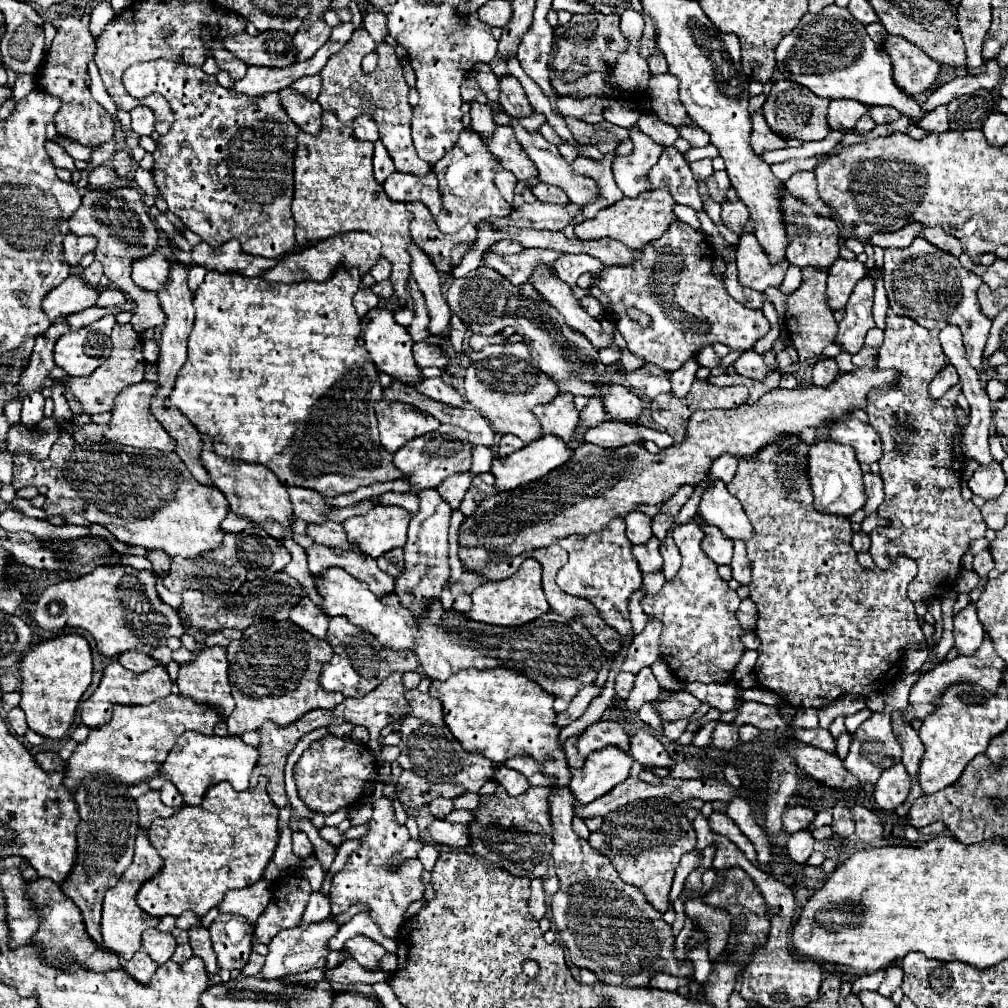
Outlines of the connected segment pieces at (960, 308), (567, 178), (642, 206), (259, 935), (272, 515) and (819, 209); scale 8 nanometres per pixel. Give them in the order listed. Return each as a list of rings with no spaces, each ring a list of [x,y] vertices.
[[[916,238],[908,248],[888,248],[882,266],[890,310],[900,316],[910,316],[920,326],[942,328],[946,324],[958,326],[964,338],[966,358],[976,372],[982,372],[982,352],[990,334],[992,320],[982,314],[976,300],[976,290],[982,280],[974,272],[960,266],[956,256],[934,248],[930,242]]]
[[[500,110],[498,114],[494,114],[494,124],[496,124],[496,126],[510,126],[510,128],[514,130],[516,140],[520,142],[520,146],[524,148],[524,152],[528,154],[528,158],[536,164],[542,182],[546,182],[546,184],[554,184],[554,186],[562,188],[562,190],[568,194],[570,202],[574,202],[574,204],[578,204],[578,206],[586,204],[586,200],[594,200],[594,190],[596,190],[596,188],[594,188],[594,180],[586,180],[584,176],[576,174],[576,172],[572,170],[572,166],[570,166],[568,162],[562,160],[562,156],[560,156],[560,152],[558,152],[558,148],[556,148],[554,144],[546,142],[538,132],[534,134],[534,132],[524,130],[522,124],[520,124],[520,120],[514,120],[514,118],[506,116],[506,112],[502,112],[502,110]]]
[[[668,188],[650,190],[650,192],[644,192],[642,196],[630,198],[630,208],[626,208],[624,202],[618,202],[618,204],[612,204],[610,208],[604,208],[602,212],[598,212],[598,218],[584,220],[582,224],[578,224],[574,228],[574,232],[576,232],[576,238],[580,238],[580,240],[614,238],[614,240],[624,242],[630,248],[644,248],[648,242],[658,240],[670,228],[670,224],[678,222],[676,214],[674,214],[674,204],[676,202],[674,202]]]
[[[292,878],[288,886],[274,890],[270,904],[256,920],[254,940],[258,944],[270,944],[270,940],[286,928],[294,928],[302,922],[302,914],[310,900],[312,888],[304,878]]]
[[[202,436],[202,442],[204,442],[204,448],[200,452],[200,462],[208,470],[212,486],[216,486],[226,496],[228,504],[232,502],[232,510],[238,516],[252,520],[256,526],[264,528],[276,540],[282,540],[282,532],[286,530],[292,532],[292,522],[288,520],[288,516],[292,514],[290,498],[286,492],[286,486],[280,484],[274,472],[270,472],[266,466],[260,466],[260,464],[246,464],[246,462],[216,456],[210,436]]]
[[[796,172],[796,174],[792,174],[792,178],[786,182],[786,190],[794,198],[798,198],[800,202],[812,206],[818,216],[836,218],[830,212],[830,208],[820,200],[820,196],[816,192],[816,176],[814,176],[814,172]]]

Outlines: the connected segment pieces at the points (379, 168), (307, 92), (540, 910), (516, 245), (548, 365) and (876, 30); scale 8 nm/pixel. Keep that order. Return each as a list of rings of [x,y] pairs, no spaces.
[[[378,140],[374,146],[376,146],[376,152],[374,152],[374,174],[376,174],[376,180],[382,184],[386,180],[386,176],[392,174],[396,168],[394,168],[394,162],[390,160],[384,144],[380,144],[380,140]]]
[[[314,74],[314,76],[304,76],[300,80],[294,80],[294,84],[290,84],[290,88],[294,88],[298,94],[302,94],[306,100],[316,100],[318,98],[318,92],[320,92],[320,86],[322,86],[322,80],[320,80],[320,74]]]
[[[540,878],[532,880],[532,896],[530,896],[530,904],[528,906],[530,906],[532,916],[536,916],[536,920],[544,917],[544,912],[546,912],[546,894],[544,894]]]
[[[500,240],[498,244],[494,244],[490,250],[494,252],[504,252],[504,254],[514,254],[514,252],[521,252],[524,246],[518,240]]]
[[[480,266],[468,276],[454,280],[446,292],[446,300],[450,310],[472,326],[474,334],[490,336],[502,332],[506,326],[512,326],[516,334],[524,338],[524,344],[528,346],[534,360],[538,360],[540,370],[558,384],[560,394],[586,398],[598,396],[608,420],[638,424],[642,416],[640,398],[624,384],[610,380],[606,366],[598,360],[598,350],[590,344],[590,340],[570,332],[562,316],[558,316],[558,312],[554,312],[554,308],[550,308],[542,296],[538,296],[538,290],[530,282],[524,286],[514,286],[504,280],[504,276],[498,276],[498,272],[492,268]]]
[[[880,22],[868,24],[868,26],[866,26],[866,32],[868,32],[868,36],[870,36],[874,42],[882,42],[882,40],[886,40],[886,34],[888,34],[888,32],[882,28]]]

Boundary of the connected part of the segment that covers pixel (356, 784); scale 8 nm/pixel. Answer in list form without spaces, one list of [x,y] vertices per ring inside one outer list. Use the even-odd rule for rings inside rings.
[[[324,736],[314,740],[308,750],[300,756],[294,764],[294,782],[298,788],[300,800],[312,810],[324,816],[354,806],[366,790],[366,784],[372,778],[376,764],[372,754],[364,742],[354,742],[352,738],[338,738],[338,736]]]

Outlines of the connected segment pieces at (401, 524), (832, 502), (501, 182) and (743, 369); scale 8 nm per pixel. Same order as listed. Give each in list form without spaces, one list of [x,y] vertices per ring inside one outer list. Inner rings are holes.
[[[374,506],[366,514],[344,520],[342,526],[352,550],[376,560],[384,552],[406,544],[410,518],[410,512],[400,506]]]
[[[822,440],[814,444],[808,454],[808,476],[814,492],[814,508],[818,512],[850,516],[856,510],[864,508],[866,492],[862,484],[862,470],[850,444],[838,444],[832,440]]]
[[[496,166],[496,176],[494,176],[494,184],[498,186],[500,194],[512,204],[512,198],[514,198],[514,188],[516,188],[516,176],[508,170],[504,170],[502,166]]]
[[[748,350],[744,352],[736,362],[734,362],[734,370],[736,374],[742,374],[742,376],[748,376],[748,378],[764,378],[768,374],[768,368],[764,366],[764,360],[762,360],[762,354],[754,352],[754,350]]]

